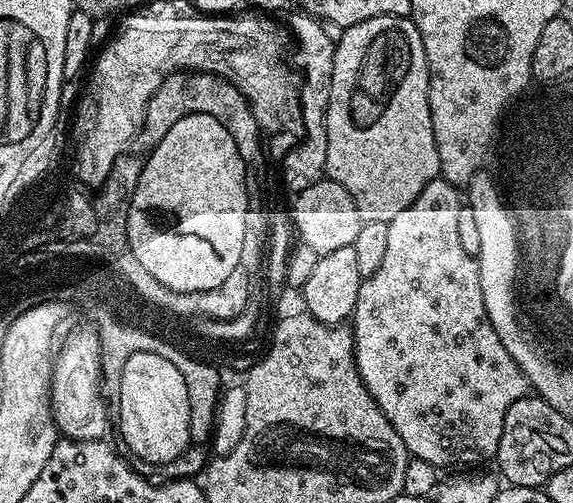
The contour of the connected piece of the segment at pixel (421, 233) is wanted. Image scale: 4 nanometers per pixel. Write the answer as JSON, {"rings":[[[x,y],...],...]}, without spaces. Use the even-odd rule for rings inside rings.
{"rings":[[[436,179],[425,186],[421,195],[417,195],[417,199],[413,199],[413,203],[405,207],[405,211],[400,211],[392,221],[387,222],[389,240],[386,241],[385,255],[374,273],[363,278],[353,314],[355,366],[361,375],[364,387],[369,391],[369,395],[373,395],[377,407],[381,407],[389,423],[393,423],[397,435],[401,435],[401,443],[405,443],[408,454],[417,459],[425,459],[425,463],[433,463],[443,471],[446,471],[450,465],[475,465],[478,461],[487,460],[490,462],[501,443],[501,427],[505,427],[505,411],[509,411],[509,407],[513,407],[517,399],[528,396],[529,393],[527,376],[523,374],[513,355],[509,355],[505,343],[501,343],[485,309],[485,295],[481,293],[478,260],[471,257],[469,251],[465,251],[465,247],[461,247],[457,231],[457,211],[460,204],[460,190],[445,180]]]}

